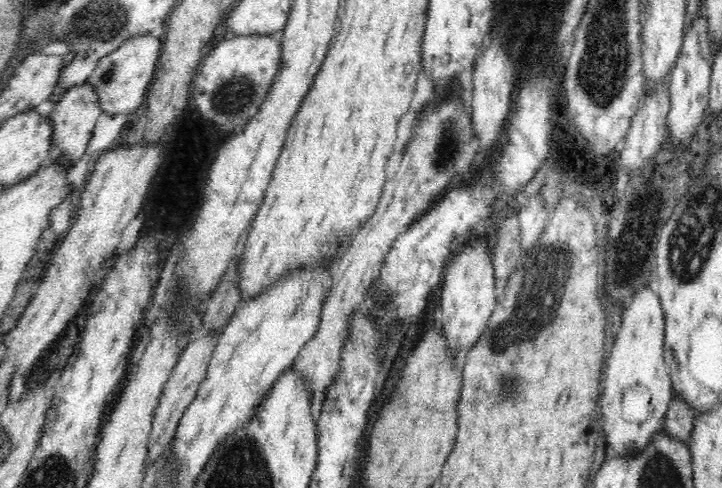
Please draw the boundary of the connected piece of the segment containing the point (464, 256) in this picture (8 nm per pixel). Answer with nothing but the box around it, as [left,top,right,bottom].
[440,236,497,358]

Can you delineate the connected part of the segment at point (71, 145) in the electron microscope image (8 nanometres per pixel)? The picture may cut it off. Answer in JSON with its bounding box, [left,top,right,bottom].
[49,82,104,170]

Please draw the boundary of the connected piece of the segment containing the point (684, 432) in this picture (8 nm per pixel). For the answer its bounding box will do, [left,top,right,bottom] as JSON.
[664,393,695,443]

